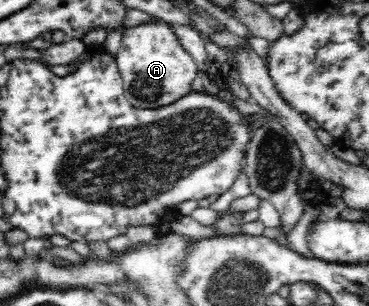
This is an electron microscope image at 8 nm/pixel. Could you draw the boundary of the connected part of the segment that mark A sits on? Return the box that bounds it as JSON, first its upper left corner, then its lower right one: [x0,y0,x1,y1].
[115,20,198,108]

